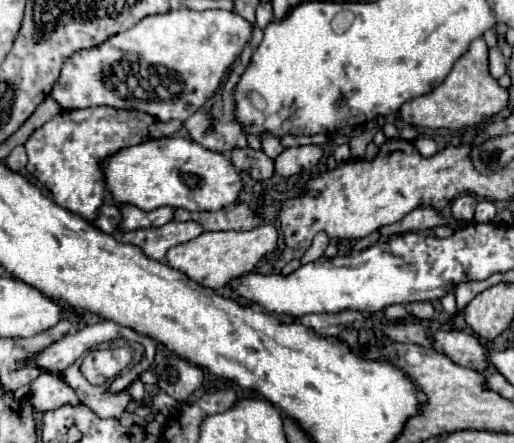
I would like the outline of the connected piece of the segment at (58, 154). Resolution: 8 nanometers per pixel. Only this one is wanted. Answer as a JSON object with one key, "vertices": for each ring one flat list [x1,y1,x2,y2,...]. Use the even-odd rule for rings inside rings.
{"vertices":[[110,106,70,110,54,116,32,132,26,142,28,172,34,174,50,192,58,206,94,222,104,200,104,178,100,162,120,148,134,146,152,138,174,136,182,128,180,120,160,122,150,114,136,110,118,110]]}

